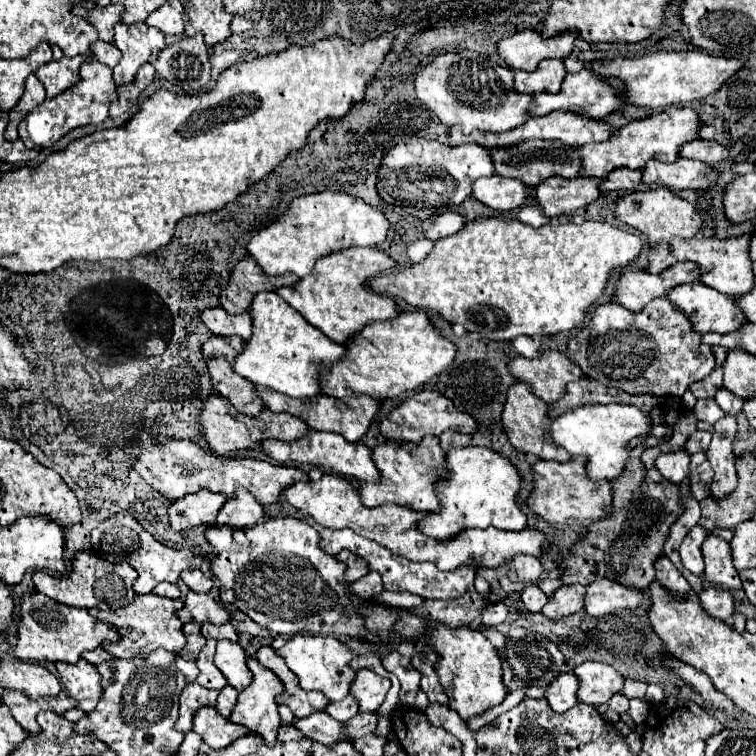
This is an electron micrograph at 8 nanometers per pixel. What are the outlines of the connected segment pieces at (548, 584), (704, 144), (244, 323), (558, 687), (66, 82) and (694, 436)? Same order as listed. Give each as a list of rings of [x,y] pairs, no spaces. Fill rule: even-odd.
[[[546,575],[546,577],[538,583],[538,587],[540,587],[546,595],[552,595],[552,593],[554,593],[558,587],[562,587],[562,585],[564,585],[564,583],[562,583],[560,577],[556,577],[556,575],[554,575],[554,577],[548,577],[548,575]]]
[[[696,139],[696,141],[686,143],[686,147],[682,147],[680,157],[698,159],[698,161],[704,161],[708,165],[716,165],[716,163],[720,163],[720,161],[724,161],[728,157],[728,147],[720,145],[718,141]]]
[[[222,307],[206,309],[202,313],[202,321],[214,335],[230,337],[238,335],[242,339],[250,339],[252,335],[252,323],[250,323],[250,313],[240,313],[240,315],[230,315]]]
[[[572,671],[558,675],[558,679],[550,683],[546,699],[556,713],[566,713],[570,707],[578,705],[578,677]]]
[[[76,55],[76,57],[62,57],[60,61],[50,61],[42,67],[38,67],[36,77],[46,89],[46,97],[56,97],[62,91],[70,89],[80,79],[80,65],[84,61],[90,61],[92,55]]]
[[[696,430],[687,439],[684,449],[690,454],[707,451],[711,440],[712,434],[710,432]]]

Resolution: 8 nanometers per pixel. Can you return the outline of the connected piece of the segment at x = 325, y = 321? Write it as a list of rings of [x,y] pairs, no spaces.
[[[350,247],[322,257],[316,263],[312,277],[304,277],[294,287],[282,287],[276,293],[286,303],[290,303],[296,311],[300,311],[304,319],[316,329],[320,329],[326,337],[330,337],[336,343],[348,345],[354,333],[368,327],[368,323],[390,321],[400,313],[394,299],[382,297],[372,289],[368,289],[368,279],[372,279],[380,271],[394,269],[394,267],[396,261],[388,253],[376,247],[368,247],[368,249]]]

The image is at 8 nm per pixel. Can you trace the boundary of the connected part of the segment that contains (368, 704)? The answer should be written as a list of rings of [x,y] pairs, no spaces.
[[[360,669],[350,693],[358,699],[360,711],[378,711],[386,693],[390,689],[390,679],[376,675],[372,669]]]

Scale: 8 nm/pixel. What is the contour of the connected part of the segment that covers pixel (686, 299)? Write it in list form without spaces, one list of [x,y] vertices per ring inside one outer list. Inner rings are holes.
[[[686,283],[668,291],[668,297],[690,317],[694,329],[704,335],[710,331],[730,333],[742,325],[746,319],[738,315],[734,307],[734,297],[722,295],[704,283]]]

